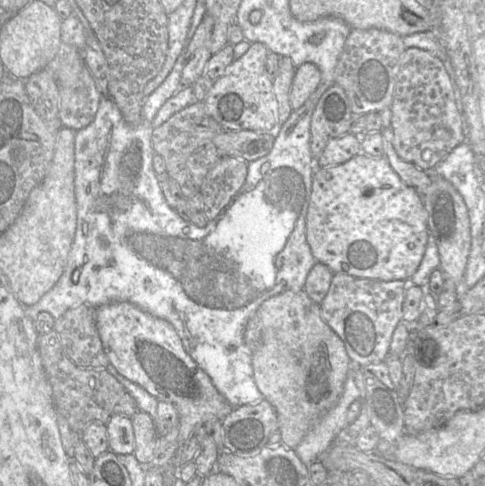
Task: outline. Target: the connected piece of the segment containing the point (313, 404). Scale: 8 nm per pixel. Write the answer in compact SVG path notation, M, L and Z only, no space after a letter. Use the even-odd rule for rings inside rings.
M284 291L258 308L262 345L252 355L254 380L276 410L281 445L294 449L311 427L338 402L350 370L340 337L324 321L321 308L304 291Z

